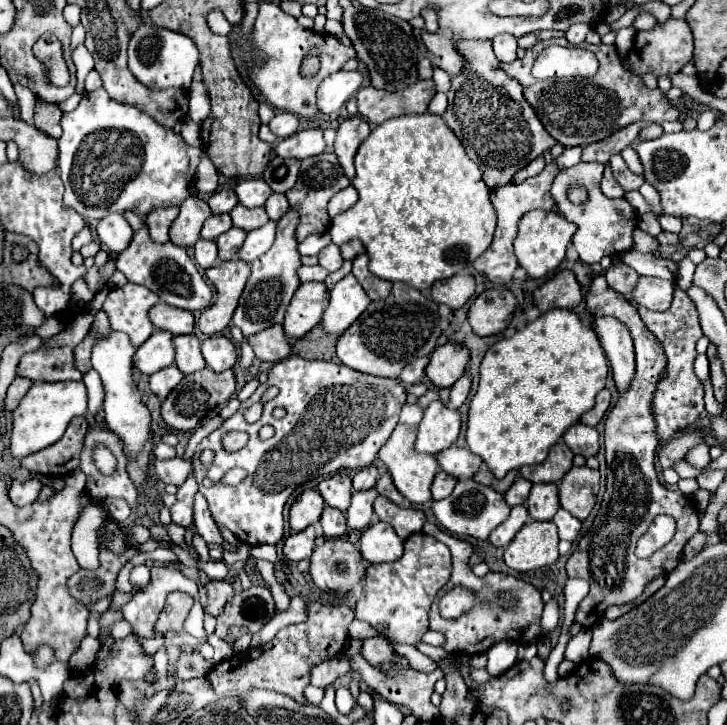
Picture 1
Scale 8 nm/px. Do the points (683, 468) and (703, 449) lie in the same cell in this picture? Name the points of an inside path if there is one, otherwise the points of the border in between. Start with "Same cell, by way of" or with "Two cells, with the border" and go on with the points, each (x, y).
Two cells, with the border (686, 457), (692, 465), (695, 465), (699, 469), (707, 468)

